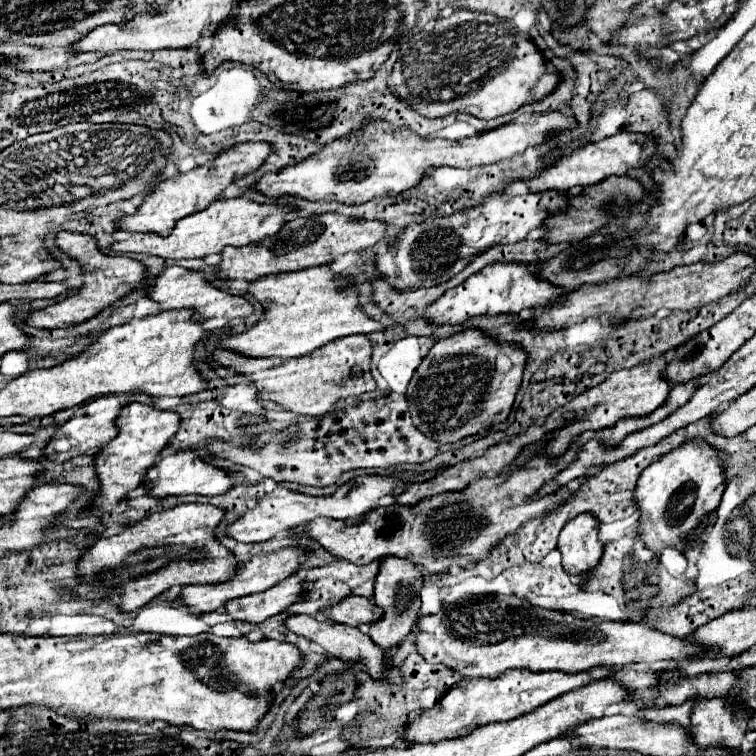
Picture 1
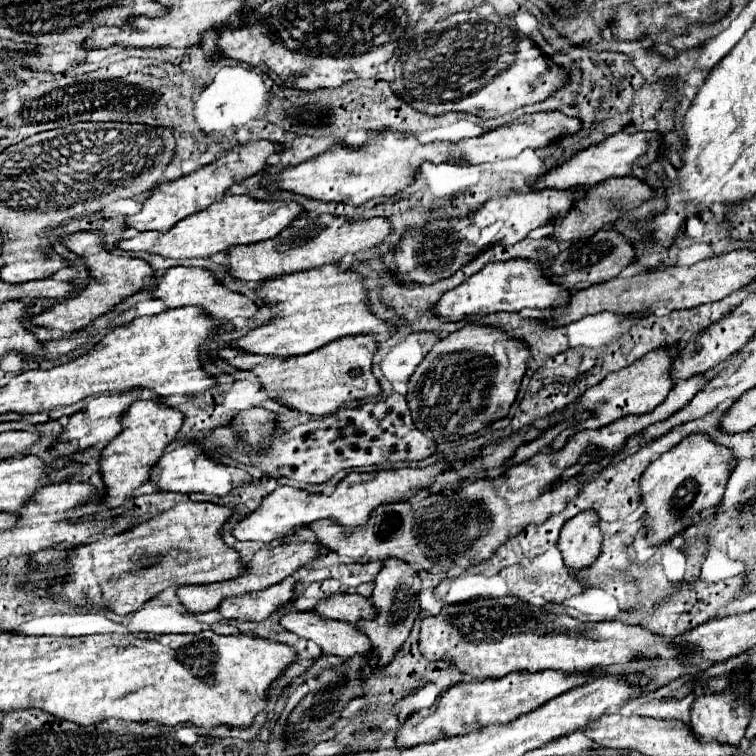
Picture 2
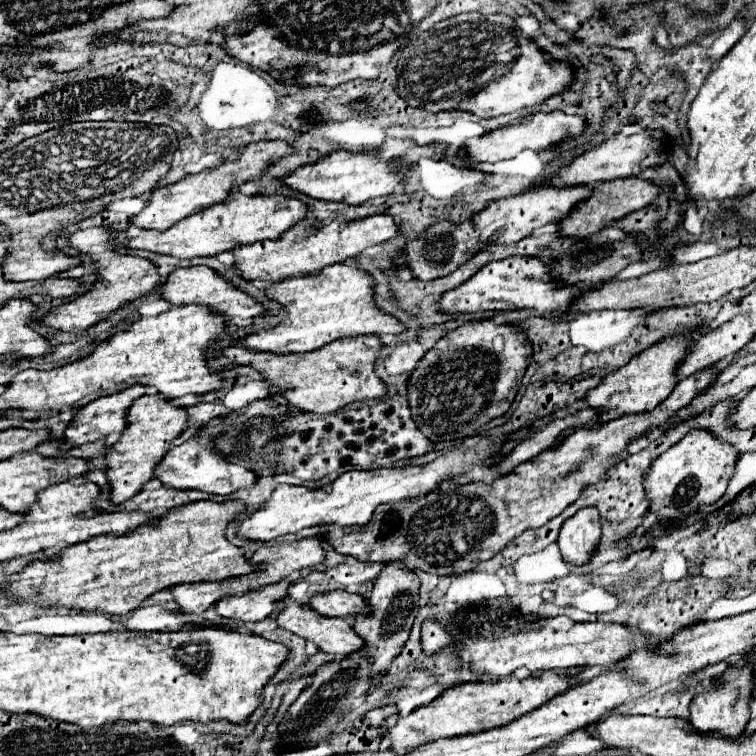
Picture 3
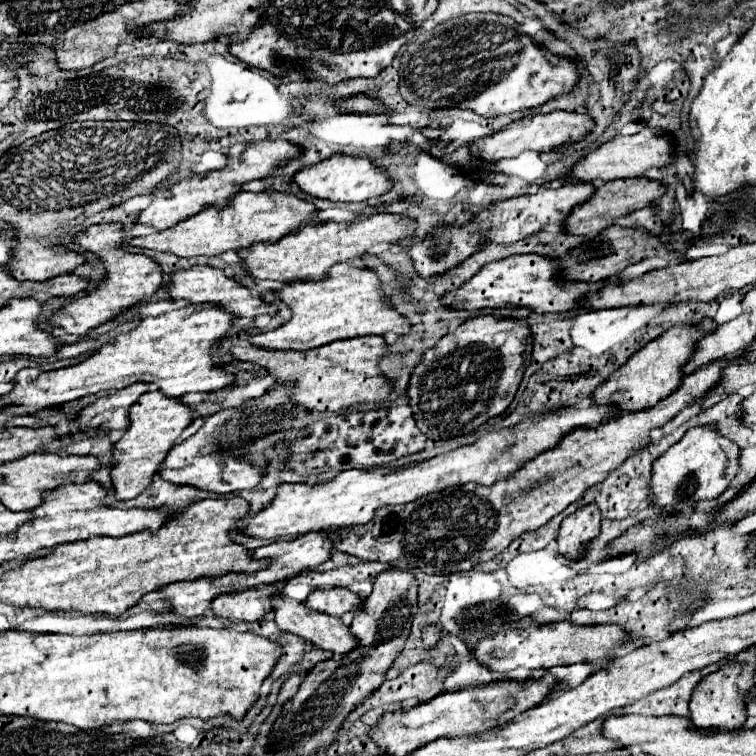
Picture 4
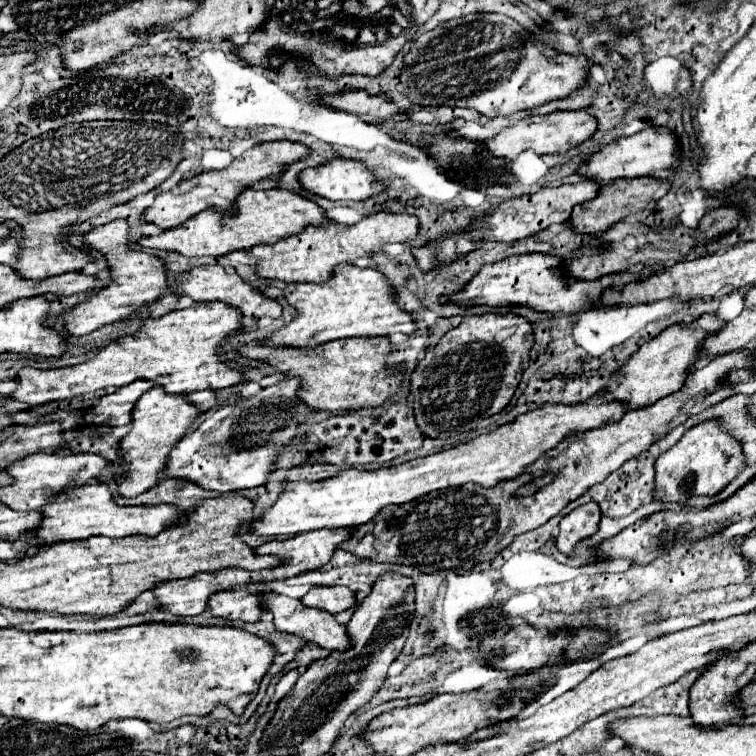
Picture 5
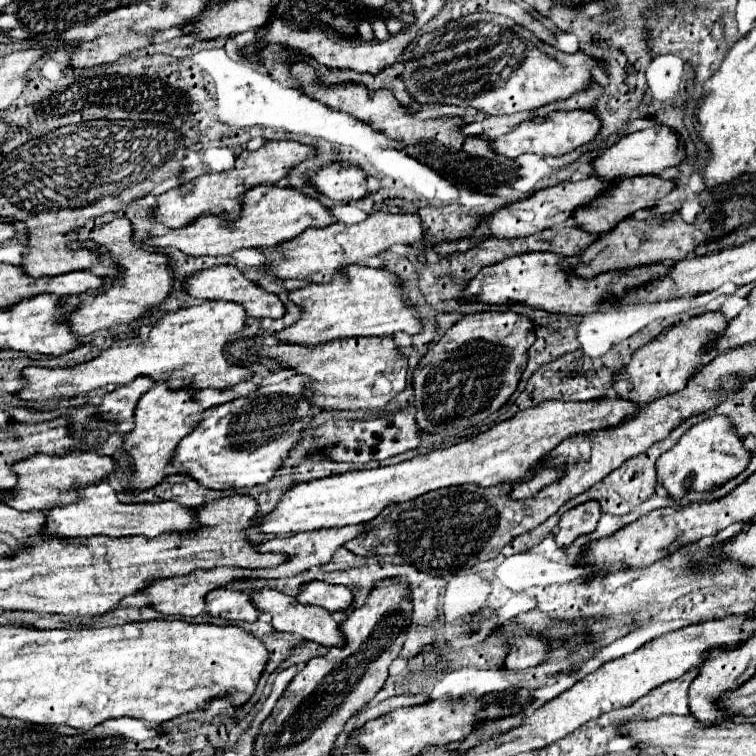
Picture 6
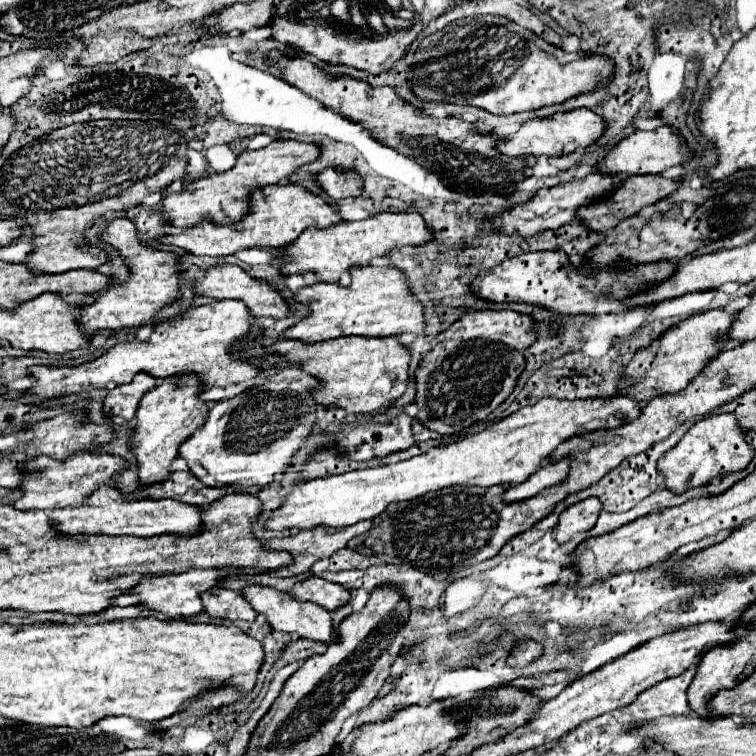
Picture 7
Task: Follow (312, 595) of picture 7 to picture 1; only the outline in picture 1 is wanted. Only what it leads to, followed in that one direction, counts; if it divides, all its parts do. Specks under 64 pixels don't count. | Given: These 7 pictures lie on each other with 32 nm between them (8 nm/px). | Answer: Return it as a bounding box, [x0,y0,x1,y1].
[322,594,382,626]

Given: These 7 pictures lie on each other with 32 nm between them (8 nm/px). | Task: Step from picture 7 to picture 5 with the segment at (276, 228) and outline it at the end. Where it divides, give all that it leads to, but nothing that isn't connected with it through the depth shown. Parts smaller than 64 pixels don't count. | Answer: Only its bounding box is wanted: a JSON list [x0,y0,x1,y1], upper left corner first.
[138,188,330,256]

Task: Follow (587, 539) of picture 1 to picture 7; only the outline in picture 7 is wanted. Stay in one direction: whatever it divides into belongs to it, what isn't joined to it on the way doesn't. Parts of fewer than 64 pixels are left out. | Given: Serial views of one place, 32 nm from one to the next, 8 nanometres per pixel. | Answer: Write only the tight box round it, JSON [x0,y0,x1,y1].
[556,496,602,542]

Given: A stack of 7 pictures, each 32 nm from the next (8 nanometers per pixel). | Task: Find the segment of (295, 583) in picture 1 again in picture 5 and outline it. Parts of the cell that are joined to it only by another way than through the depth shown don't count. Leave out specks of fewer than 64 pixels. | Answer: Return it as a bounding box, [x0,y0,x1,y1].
[208,588,264,622]

